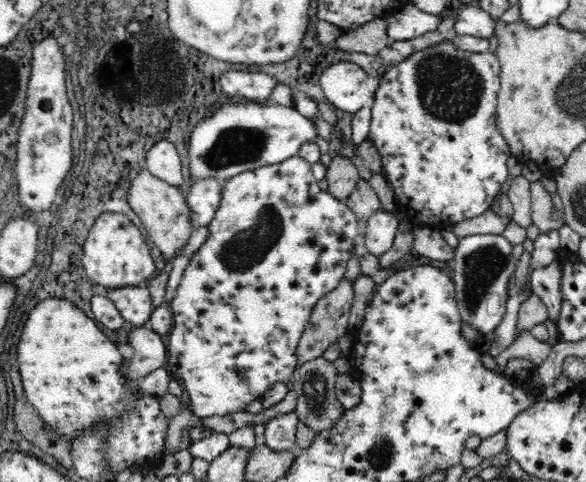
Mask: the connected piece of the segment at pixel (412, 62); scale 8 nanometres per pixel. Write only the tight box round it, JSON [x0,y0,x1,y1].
[369,41,513,229]

